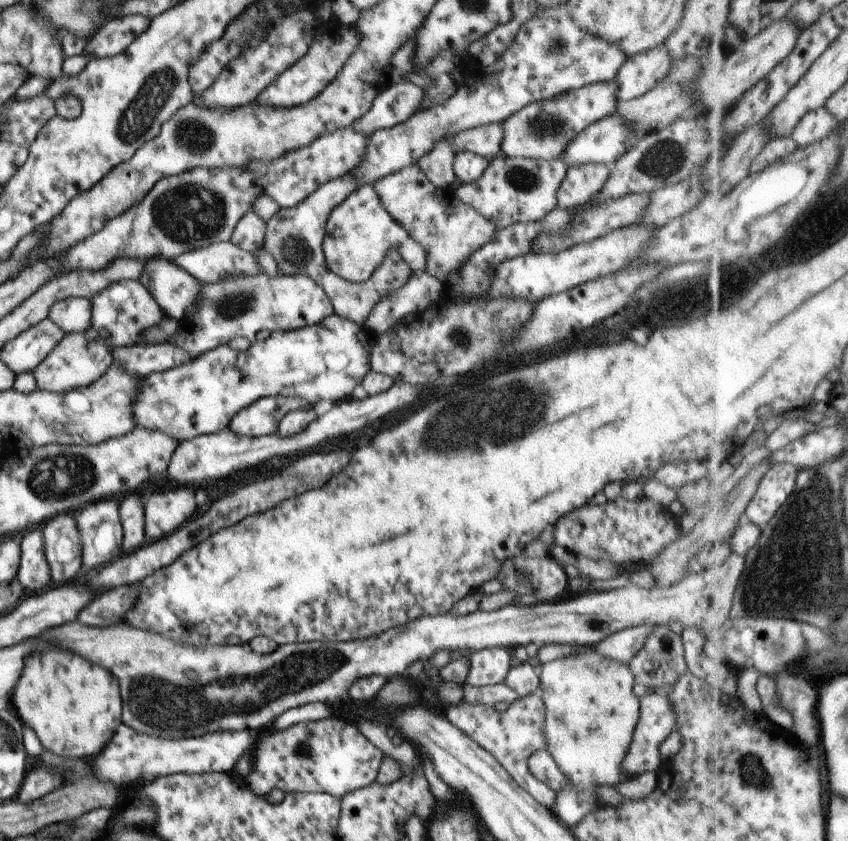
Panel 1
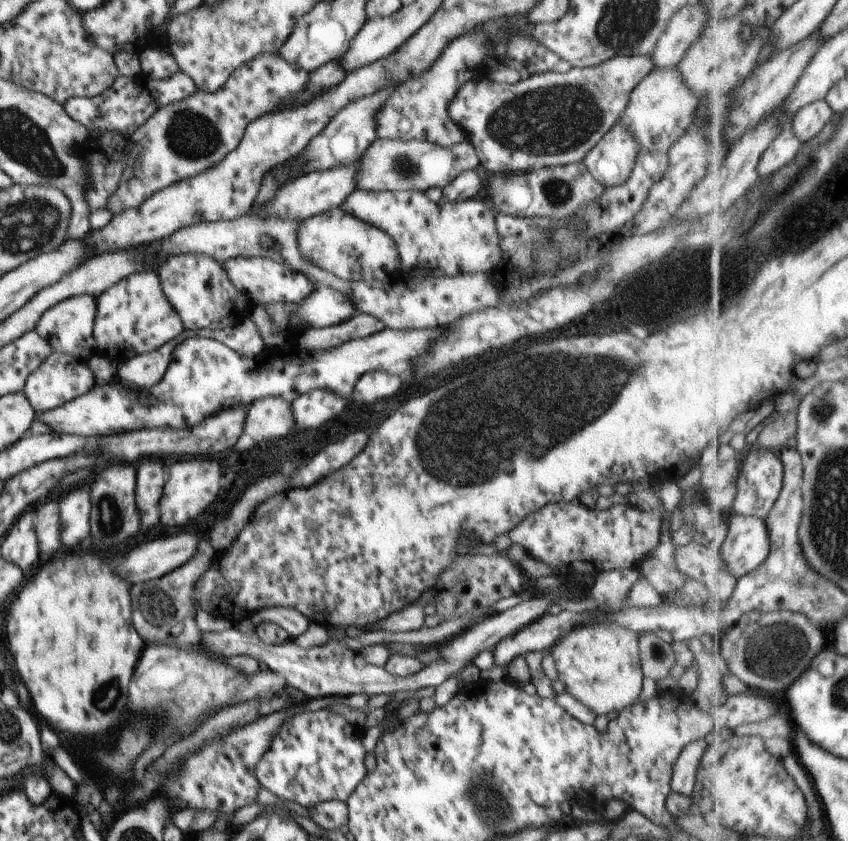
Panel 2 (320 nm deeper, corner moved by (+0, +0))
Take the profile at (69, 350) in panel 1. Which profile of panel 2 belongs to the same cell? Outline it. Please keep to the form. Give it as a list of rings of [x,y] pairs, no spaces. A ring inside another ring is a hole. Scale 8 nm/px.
[[[52,352],[33,372],[27,375],[22,393],[36,416],[40,412],[63,406],[75,397],[85,394],[94,386],[94,376],[84,362],[85,360]]]

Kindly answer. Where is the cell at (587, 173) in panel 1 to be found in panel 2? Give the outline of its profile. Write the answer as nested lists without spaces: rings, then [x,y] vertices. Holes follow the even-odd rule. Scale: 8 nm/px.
[[[615,123],[581,162],[600,185],[621,186],[630,176],[640,150],[633,135],[623,125]]]

